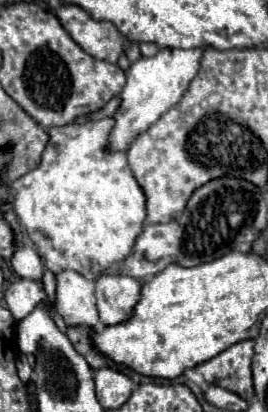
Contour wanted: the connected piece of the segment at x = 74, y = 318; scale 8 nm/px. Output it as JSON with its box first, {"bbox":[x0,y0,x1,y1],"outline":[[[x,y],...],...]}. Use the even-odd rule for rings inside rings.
{"bbox":[55,270,99,326],"outline":[[[61,270],[55,274],[55,310],[69,326],[99,326],[95,308],[95,286],[75,270]]]}

